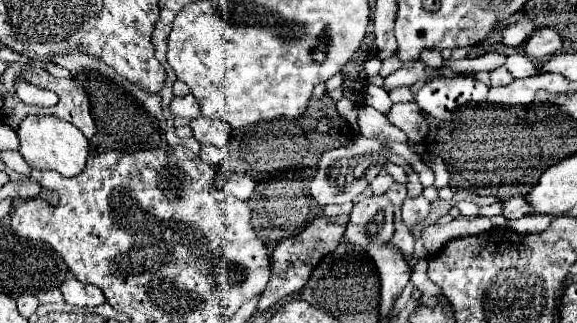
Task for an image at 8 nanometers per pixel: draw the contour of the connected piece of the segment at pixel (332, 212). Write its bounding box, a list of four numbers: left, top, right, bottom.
[323,203,353,217]

